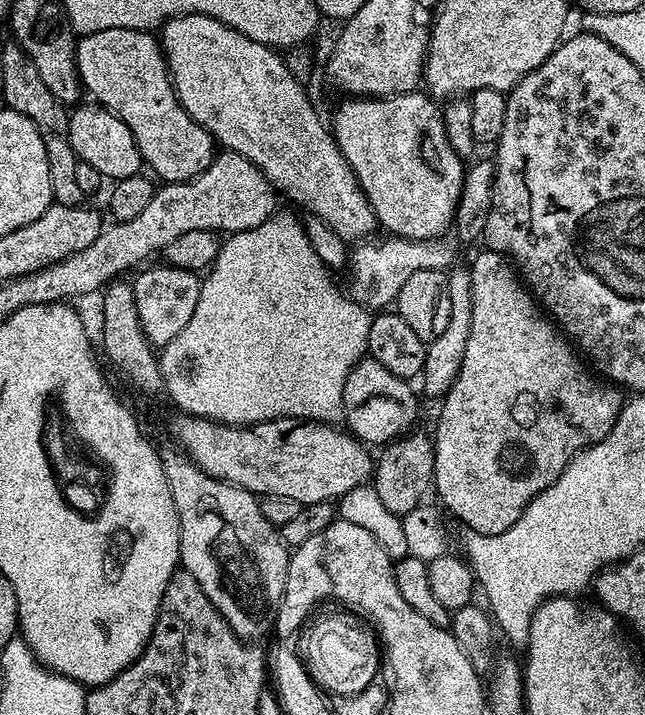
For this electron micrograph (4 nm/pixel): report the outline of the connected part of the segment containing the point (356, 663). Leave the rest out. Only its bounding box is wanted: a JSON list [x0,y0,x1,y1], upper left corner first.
[298,610,382,695]

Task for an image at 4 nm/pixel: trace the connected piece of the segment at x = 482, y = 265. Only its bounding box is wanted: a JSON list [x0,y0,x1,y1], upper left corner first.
[434,250,626,534]

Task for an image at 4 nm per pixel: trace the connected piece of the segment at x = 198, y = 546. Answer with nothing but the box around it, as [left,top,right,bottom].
[160,448,290,642]

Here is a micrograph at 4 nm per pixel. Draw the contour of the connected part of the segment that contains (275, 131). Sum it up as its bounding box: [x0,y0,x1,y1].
[158,14,378,242]

